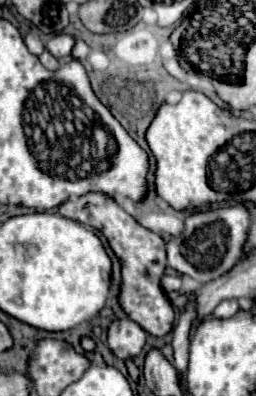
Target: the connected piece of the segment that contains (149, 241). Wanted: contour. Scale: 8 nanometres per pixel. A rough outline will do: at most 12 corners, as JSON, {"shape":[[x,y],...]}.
{"shape":[[102,192],[64,218],[96,228],[120,260],[118,304],[152,336],[172,332],[162,236]]}

